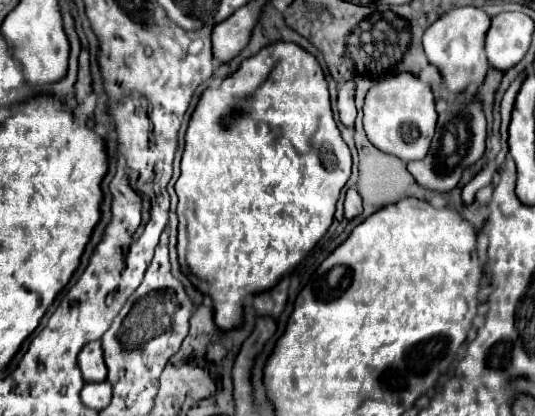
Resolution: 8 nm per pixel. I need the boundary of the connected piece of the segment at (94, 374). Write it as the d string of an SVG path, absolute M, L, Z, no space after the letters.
M90 341L84 345L84 349L78 355L78 365L82 371L82 377L86 383L104 381L106 379L106 363L104 363L104 351L100 341Z

